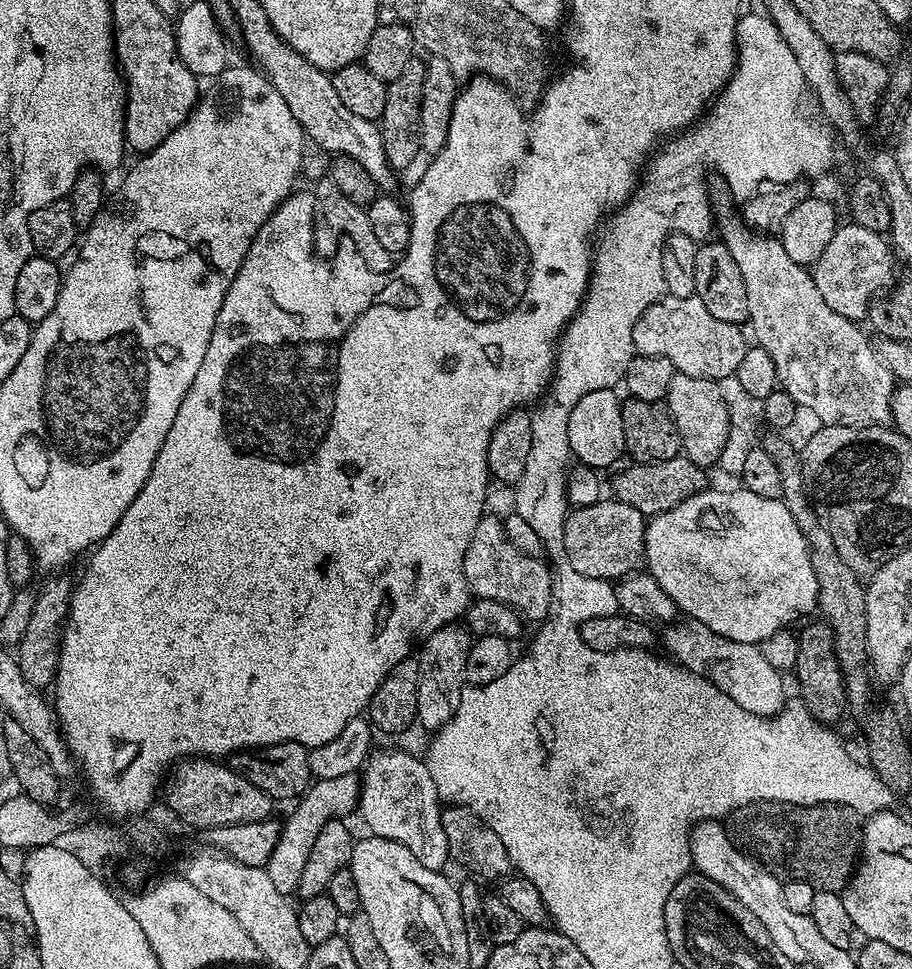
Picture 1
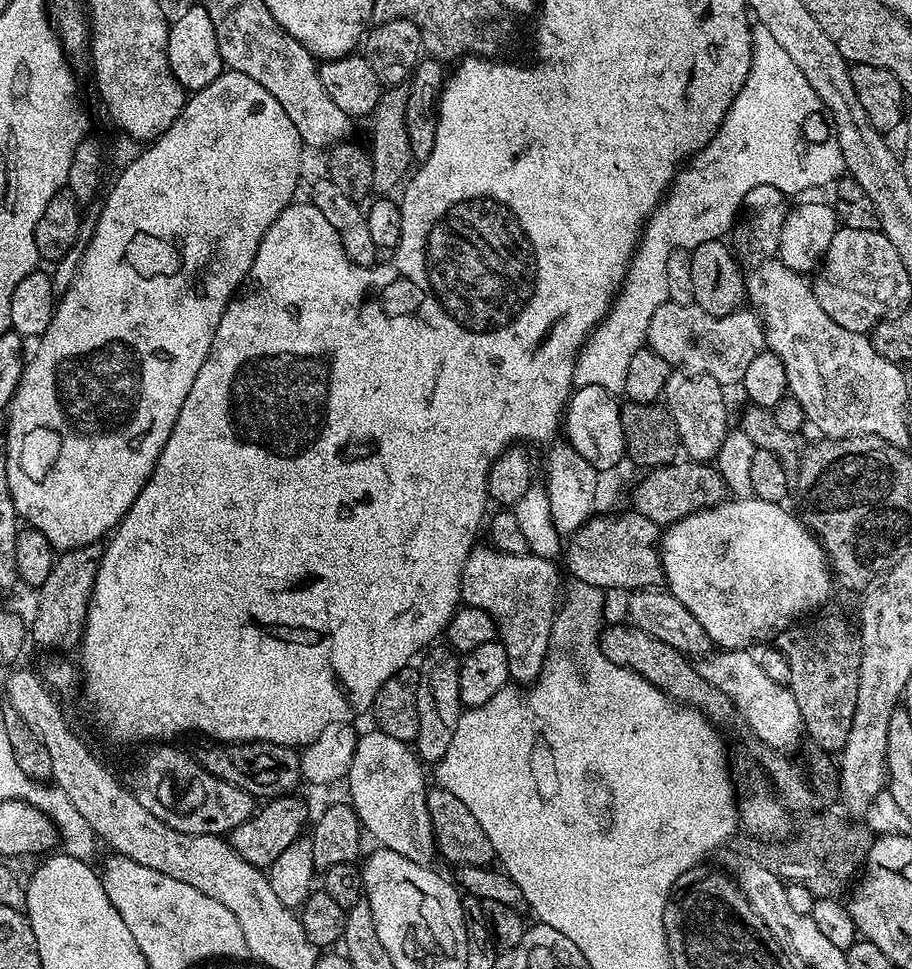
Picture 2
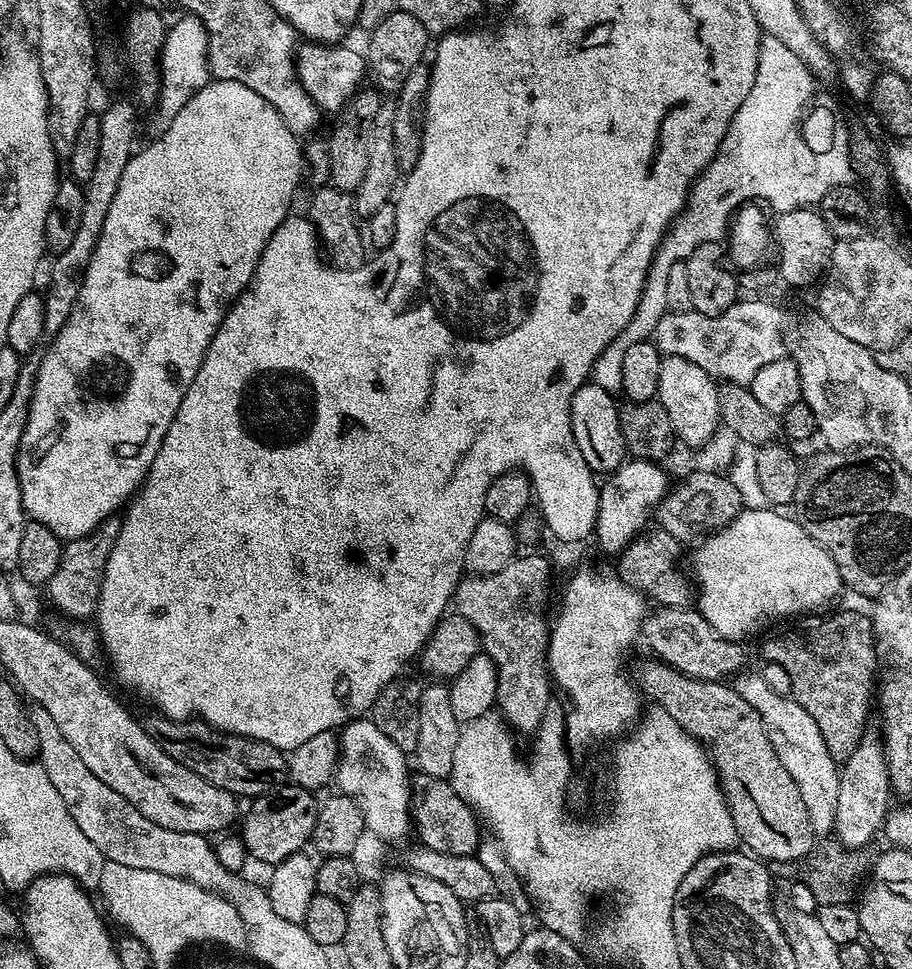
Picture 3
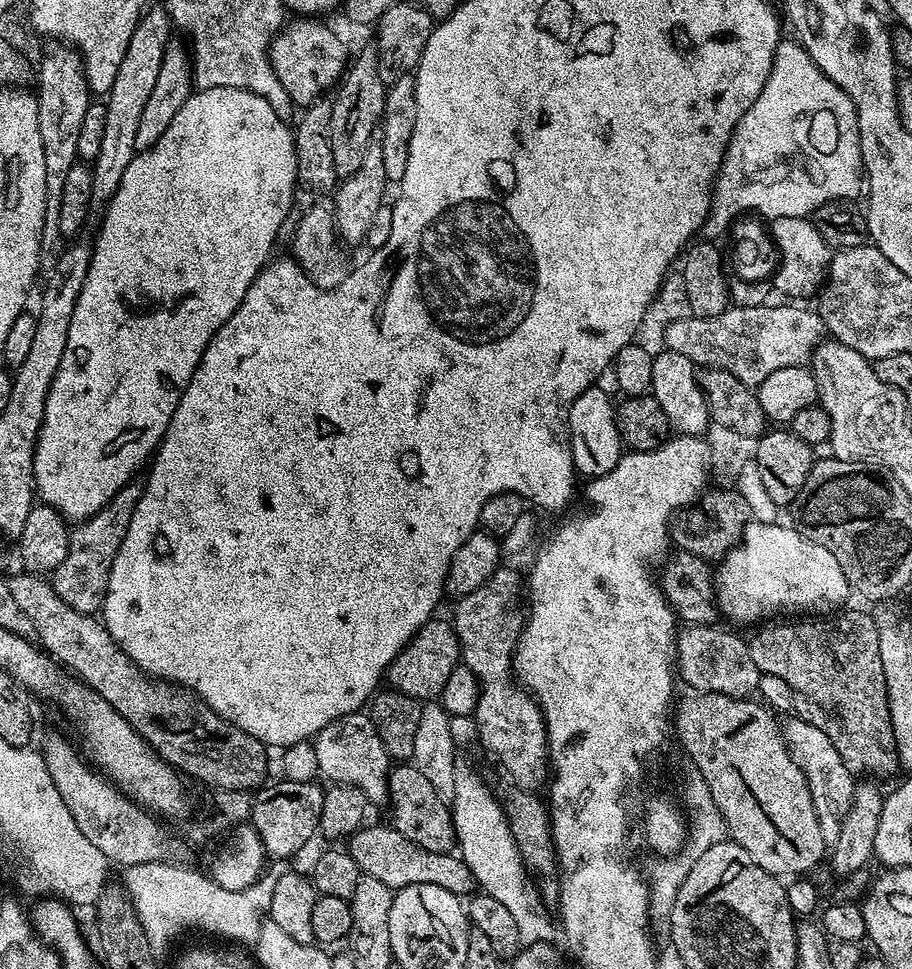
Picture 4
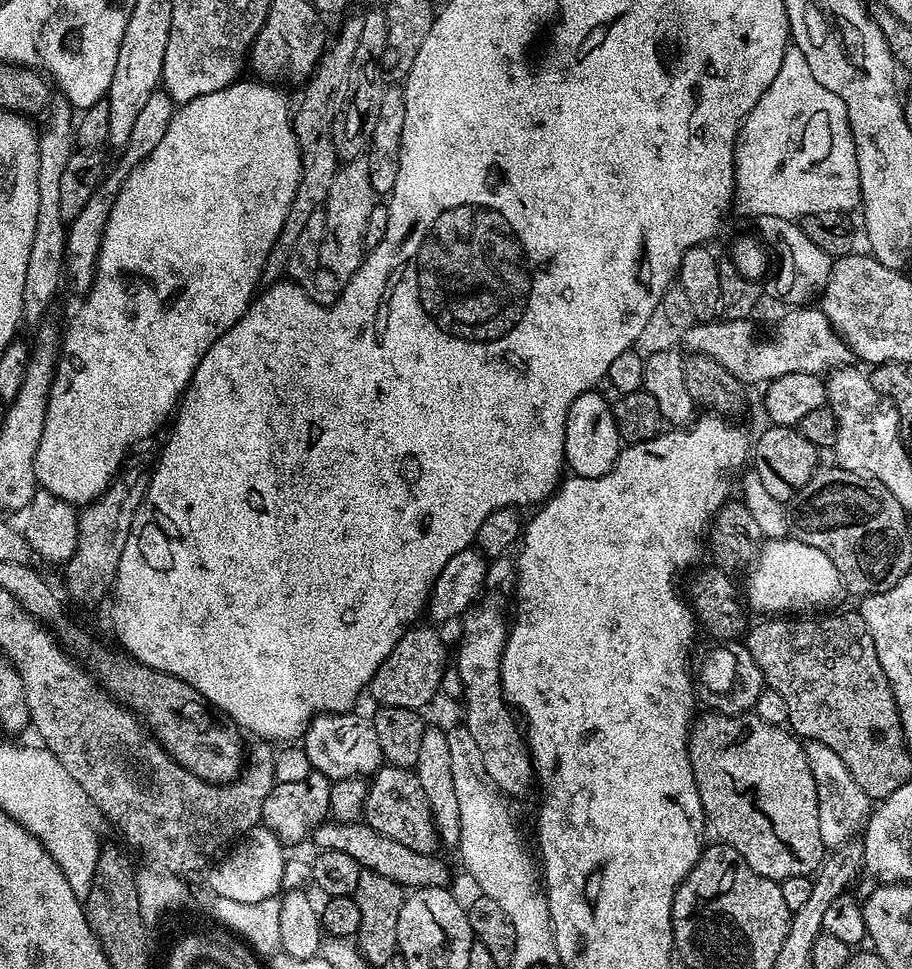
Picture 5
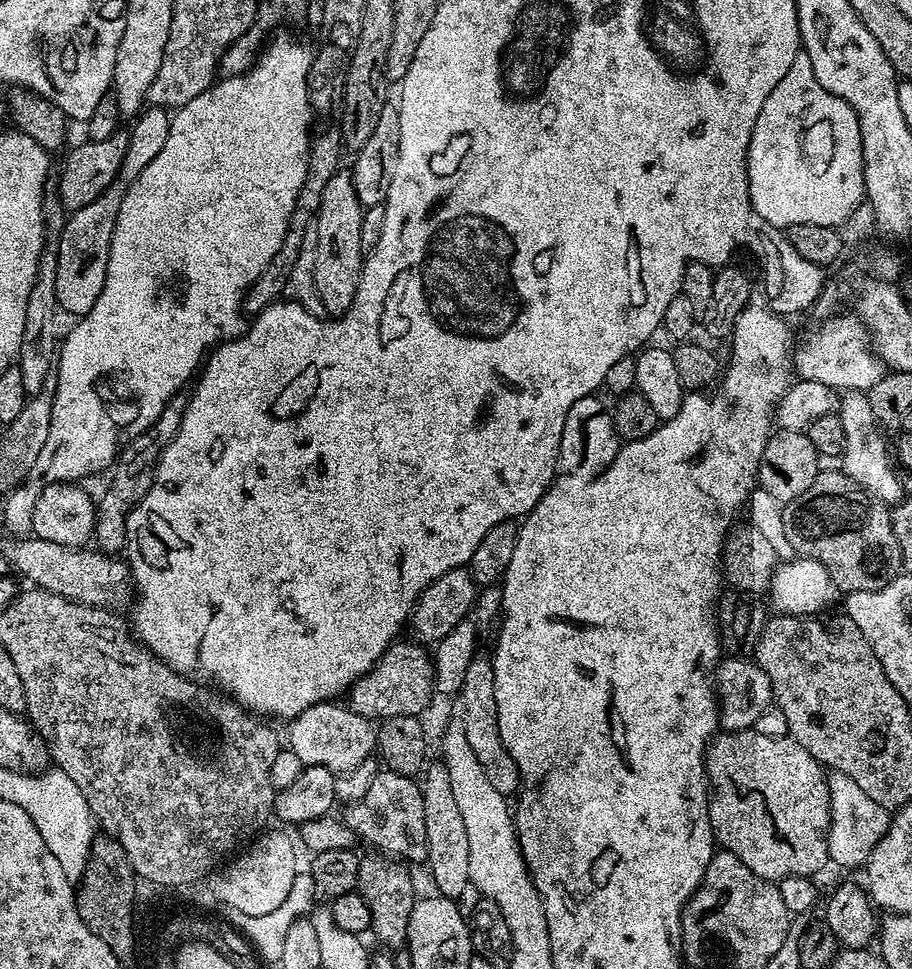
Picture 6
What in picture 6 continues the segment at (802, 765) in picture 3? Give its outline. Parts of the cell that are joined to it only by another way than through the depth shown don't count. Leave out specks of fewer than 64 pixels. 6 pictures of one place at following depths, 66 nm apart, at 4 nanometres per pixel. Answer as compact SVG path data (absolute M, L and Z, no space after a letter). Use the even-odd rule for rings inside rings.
M835 770L828 772L830 790L830 826L828 827L828 858L840 868L867 865L868 856L886 834L890 816L885 809L869 798L846 774Z

